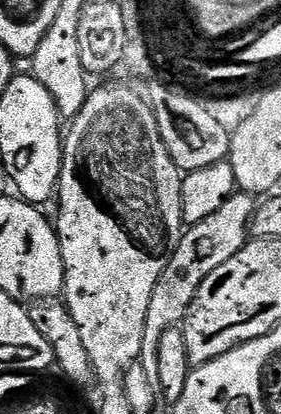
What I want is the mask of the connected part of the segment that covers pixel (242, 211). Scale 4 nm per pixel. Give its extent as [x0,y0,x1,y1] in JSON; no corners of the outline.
[140,192,255,386]

